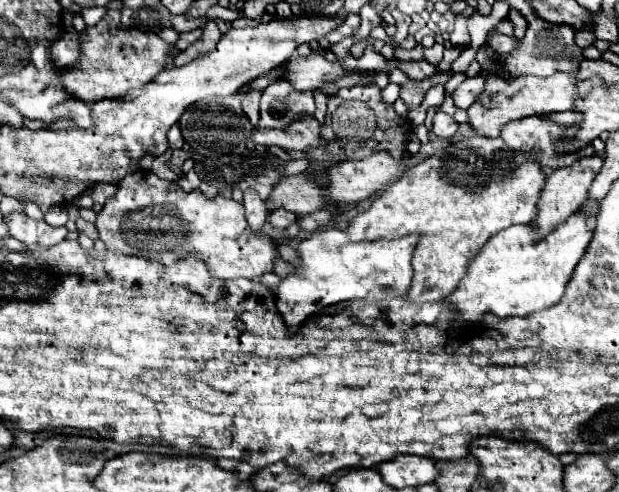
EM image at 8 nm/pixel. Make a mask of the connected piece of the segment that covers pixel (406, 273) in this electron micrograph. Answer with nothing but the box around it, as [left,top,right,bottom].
[275,227,421,329]

